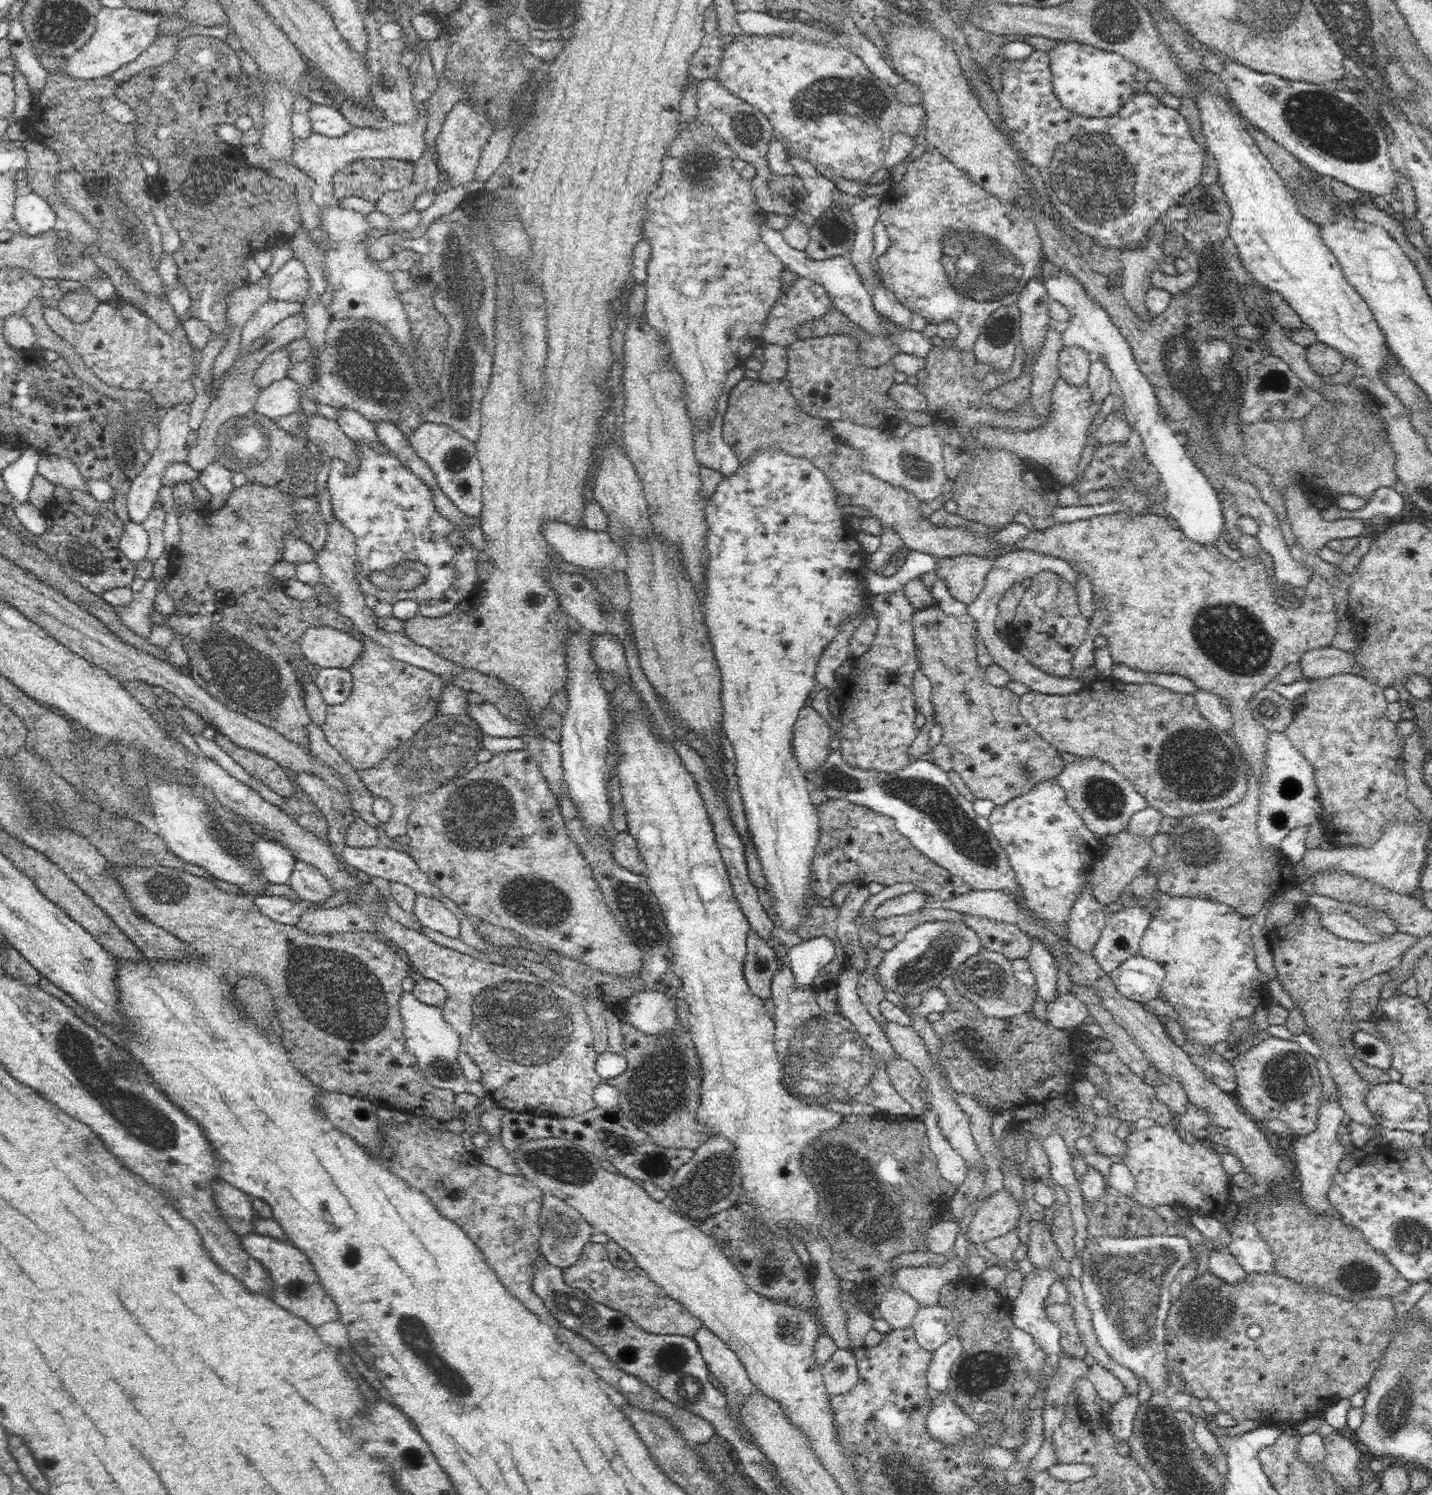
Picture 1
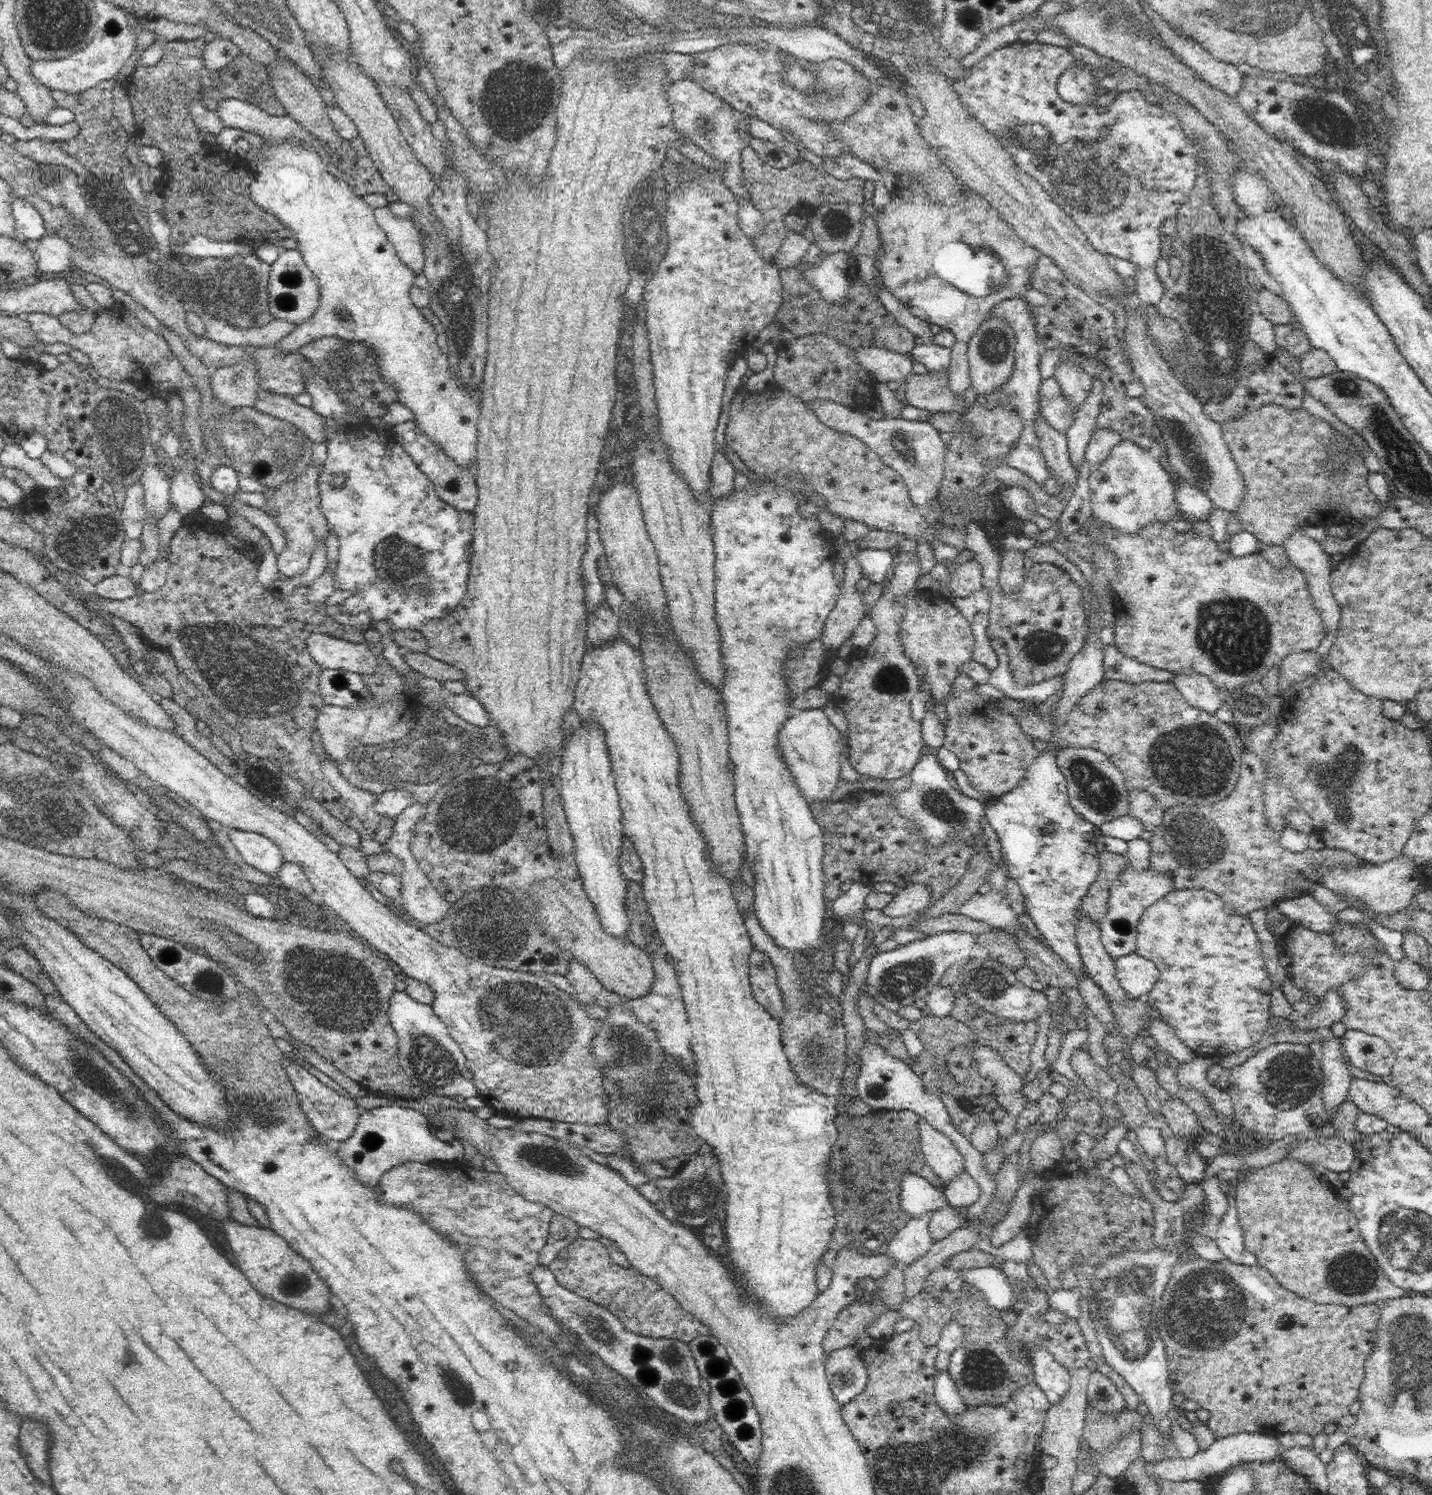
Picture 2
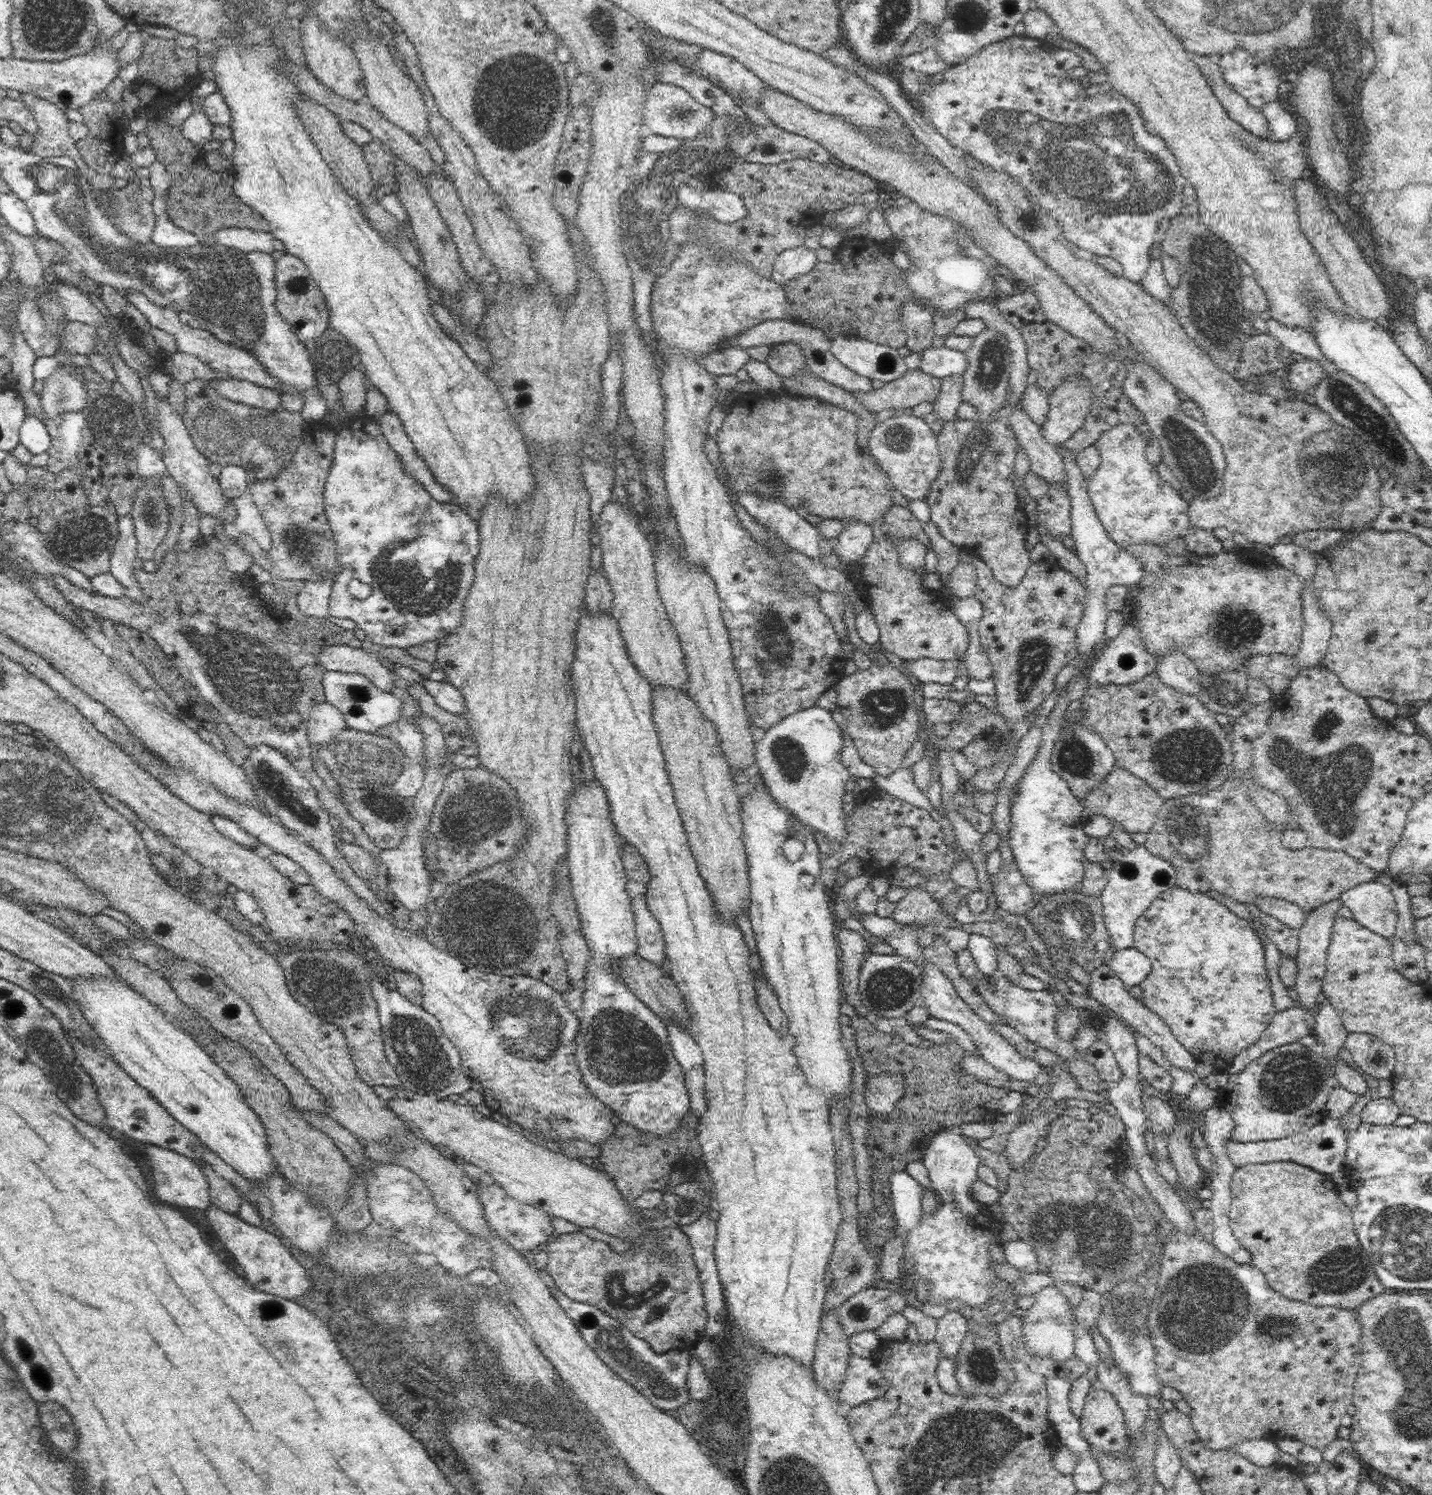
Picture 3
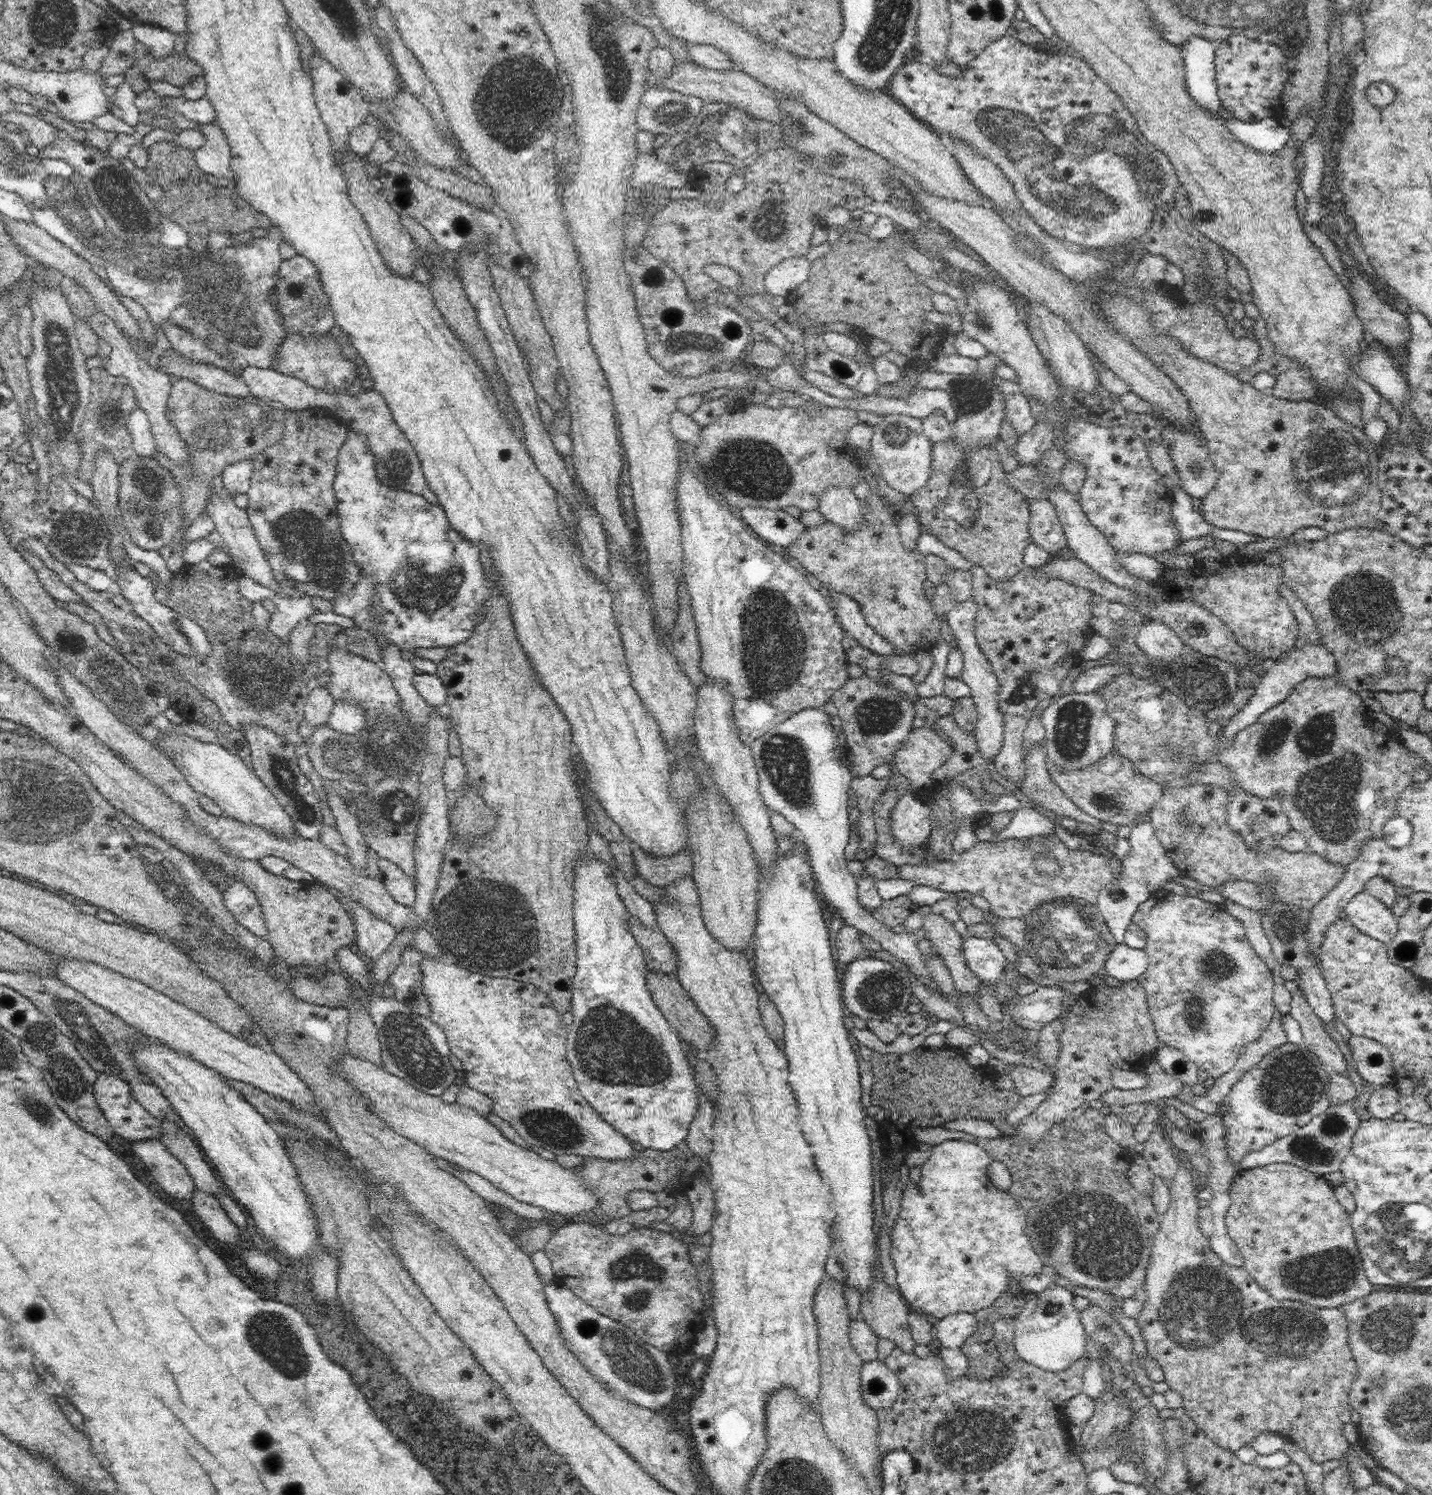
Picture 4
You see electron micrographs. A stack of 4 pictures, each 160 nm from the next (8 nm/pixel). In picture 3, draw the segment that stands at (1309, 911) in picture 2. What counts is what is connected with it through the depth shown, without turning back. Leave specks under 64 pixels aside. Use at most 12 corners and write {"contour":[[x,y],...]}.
{"contour":[[1256,897],[1264,912],[1299,930],[1309,915],[1284,899]]}

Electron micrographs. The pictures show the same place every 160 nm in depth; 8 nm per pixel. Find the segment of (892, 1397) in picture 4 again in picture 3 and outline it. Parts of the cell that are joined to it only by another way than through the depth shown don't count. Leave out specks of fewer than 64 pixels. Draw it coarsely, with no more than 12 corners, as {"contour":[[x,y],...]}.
{"contour":[[850,1353],[840,1404],[882,1398],[888,1379],[874,1358]]}

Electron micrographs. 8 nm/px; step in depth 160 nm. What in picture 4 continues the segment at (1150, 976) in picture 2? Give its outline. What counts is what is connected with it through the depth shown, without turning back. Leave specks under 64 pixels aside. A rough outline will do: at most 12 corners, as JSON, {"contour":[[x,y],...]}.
{"contour":[[1117,943],[1106,973],[1119,981],[1138,979],[1150,962],[1144,950]]}

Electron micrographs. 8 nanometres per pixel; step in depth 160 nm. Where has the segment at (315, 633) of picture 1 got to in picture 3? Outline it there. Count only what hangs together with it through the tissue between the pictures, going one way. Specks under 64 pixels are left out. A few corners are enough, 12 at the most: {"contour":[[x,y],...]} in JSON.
{"contour":[[362,647],[323,648],[326,670],[360,673],[384,692],[392,669]]}

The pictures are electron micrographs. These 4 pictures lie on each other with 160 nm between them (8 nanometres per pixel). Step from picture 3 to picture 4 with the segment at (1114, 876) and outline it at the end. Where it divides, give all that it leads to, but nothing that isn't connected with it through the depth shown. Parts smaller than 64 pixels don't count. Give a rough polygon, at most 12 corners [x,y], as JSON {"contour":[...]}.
{"contour":[[1149,815],[1096,905],[1116,943],[1154,891],[1179,880]]}

